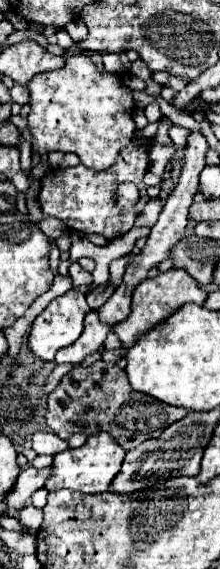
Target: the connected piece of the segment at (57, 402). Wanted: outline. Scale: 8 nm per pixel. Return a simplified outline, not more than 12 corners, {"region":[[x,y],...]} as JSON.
{"region":[[77,365],[49,395],[53,433],[105,431],[125,451],[187,411],[133,391],[125,369]]}

